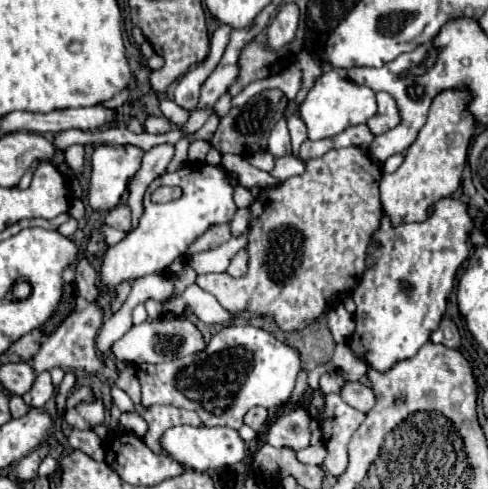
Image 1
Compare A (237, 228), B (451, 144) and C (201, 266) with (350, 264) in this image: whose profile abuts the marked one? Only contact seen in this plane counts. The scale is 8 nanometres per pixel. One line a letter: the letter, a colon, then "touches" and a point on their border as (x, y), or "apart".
A: touches (248, 217)
B: touches (379, 195)
C: touches (210, 272)

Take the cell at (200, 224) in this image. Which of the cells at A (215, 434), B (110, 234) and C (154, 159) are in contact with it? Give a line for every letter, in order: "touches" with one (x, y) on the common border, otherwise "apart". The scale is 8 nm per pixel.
A: apart
B: touches (118, 241)
C: touches (143, 199)

